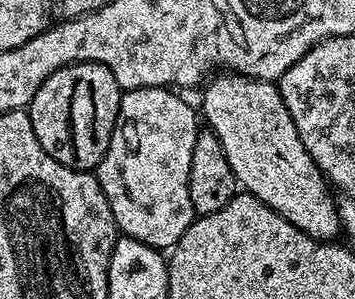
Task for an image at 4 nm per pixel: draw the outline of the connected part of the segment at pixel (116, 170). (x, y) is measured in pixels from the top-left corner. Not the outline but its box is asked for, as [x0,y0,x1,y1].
[95,87,199,249]

